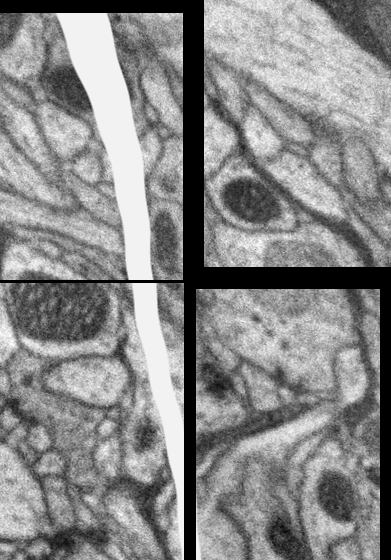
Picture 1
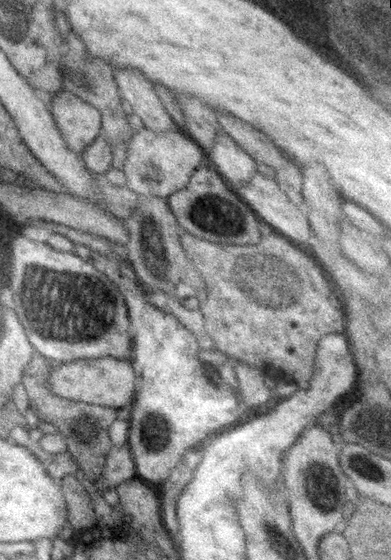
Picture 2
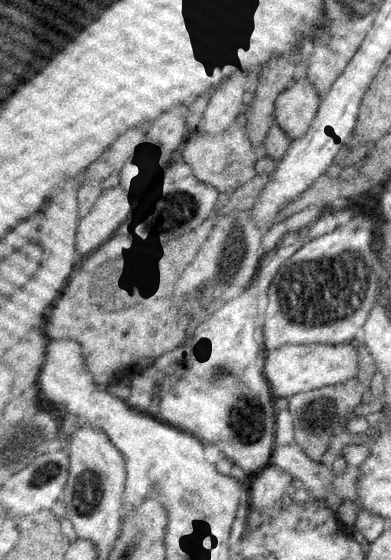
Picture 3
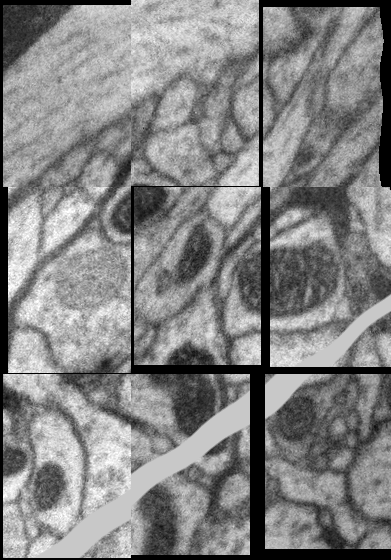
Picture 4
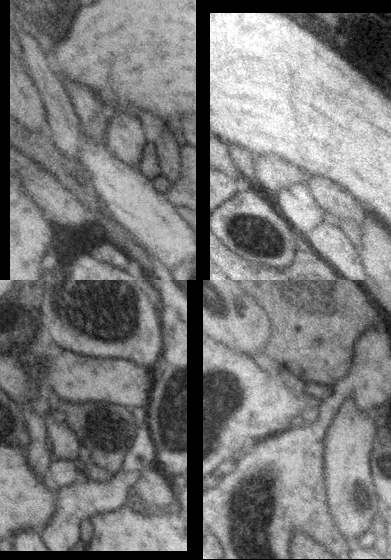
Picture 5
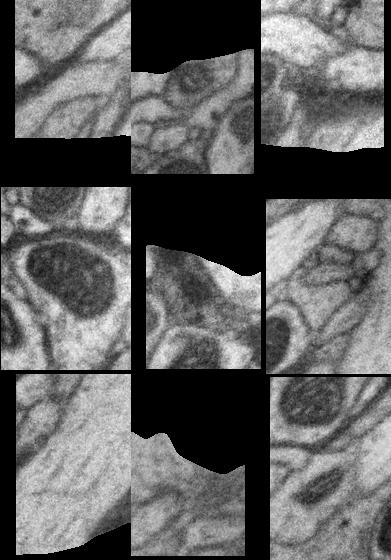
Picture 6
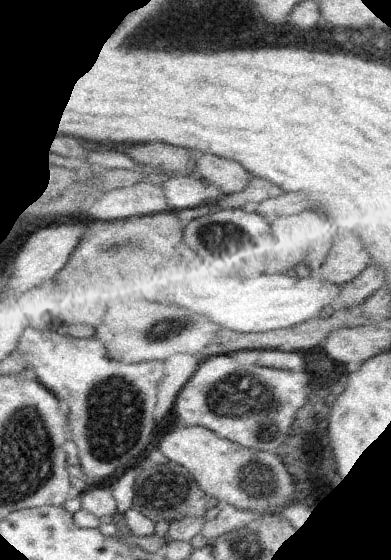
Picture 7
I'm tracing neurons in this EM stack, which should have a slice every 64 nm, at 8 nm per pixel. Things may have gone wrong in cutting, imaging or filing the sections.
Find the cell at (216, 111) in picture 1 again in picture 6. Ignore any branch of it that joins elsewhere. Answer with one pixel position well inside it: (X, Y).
(318, 303)

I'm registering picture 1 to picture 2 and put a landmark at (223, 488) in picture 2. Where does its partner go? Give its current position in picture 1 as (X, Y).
(232, 494)

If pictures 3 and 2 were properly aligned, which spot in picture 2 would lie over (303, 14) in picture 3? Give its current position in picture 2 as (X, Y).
(65, 30)

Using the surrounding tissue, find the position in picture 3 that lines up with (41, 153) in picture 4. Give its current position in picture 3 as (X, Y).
(78, 153)

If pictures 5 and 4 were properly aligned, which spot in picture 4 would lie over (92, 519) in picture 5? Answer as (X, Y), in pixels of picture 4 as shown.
(317, 508)

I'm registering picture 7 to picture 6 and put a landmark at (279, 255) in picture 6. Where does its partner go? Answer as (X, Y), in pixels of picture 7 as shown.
(283, 297)

